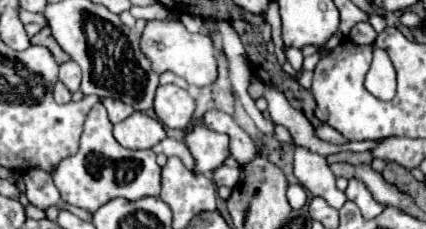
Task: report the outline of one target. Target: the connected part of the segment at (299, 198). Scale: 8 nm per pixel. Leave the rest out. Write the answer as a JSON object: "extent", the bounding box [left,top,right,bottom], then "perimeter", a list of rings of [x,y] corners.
{"extent":[288,184,308,208],"perimeter":[[[296,184],[296,186],[290,186],[288,188],[288,202],[292,208],[302,208],[306,202],[308,202],[308,196],[306,196],[306,190]]]}

